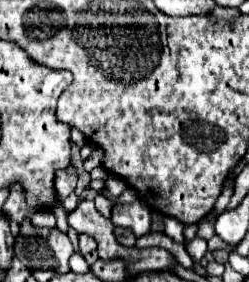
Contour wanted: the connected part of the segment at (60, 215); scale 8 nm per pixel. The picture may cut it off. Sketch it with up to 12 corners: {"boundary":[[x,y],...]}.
{"boundary":[[59,203],[52,209],[56,217],[56,227],[67,233],[68,213],[63,205]]}

